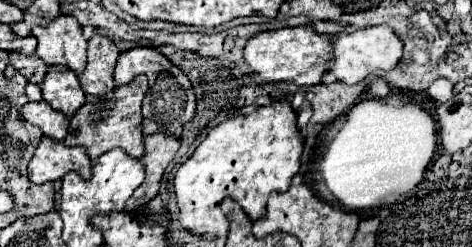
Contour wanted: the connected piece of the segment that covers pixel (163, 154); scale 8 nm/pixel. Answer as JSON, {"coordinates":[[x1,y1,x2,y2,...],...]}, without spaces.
{"coordinates":[[162,133,148,135,144,143,146,143,146,151,142,161,146,165,146,179,126,201,126,207,124,207,126,211,134,211,136,207,142,207,142,203,148,203,158,193,164,169,174,159,180,147,180,139,176,139,174,135,162,135]]}

